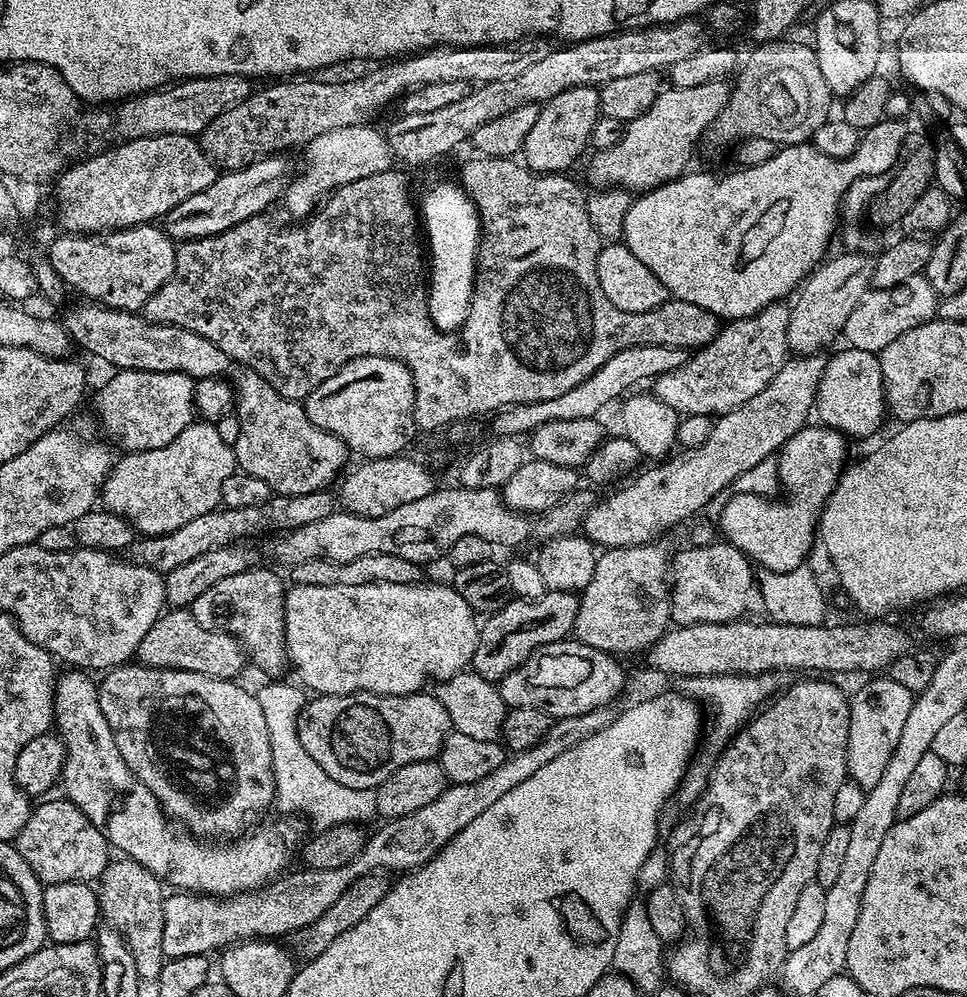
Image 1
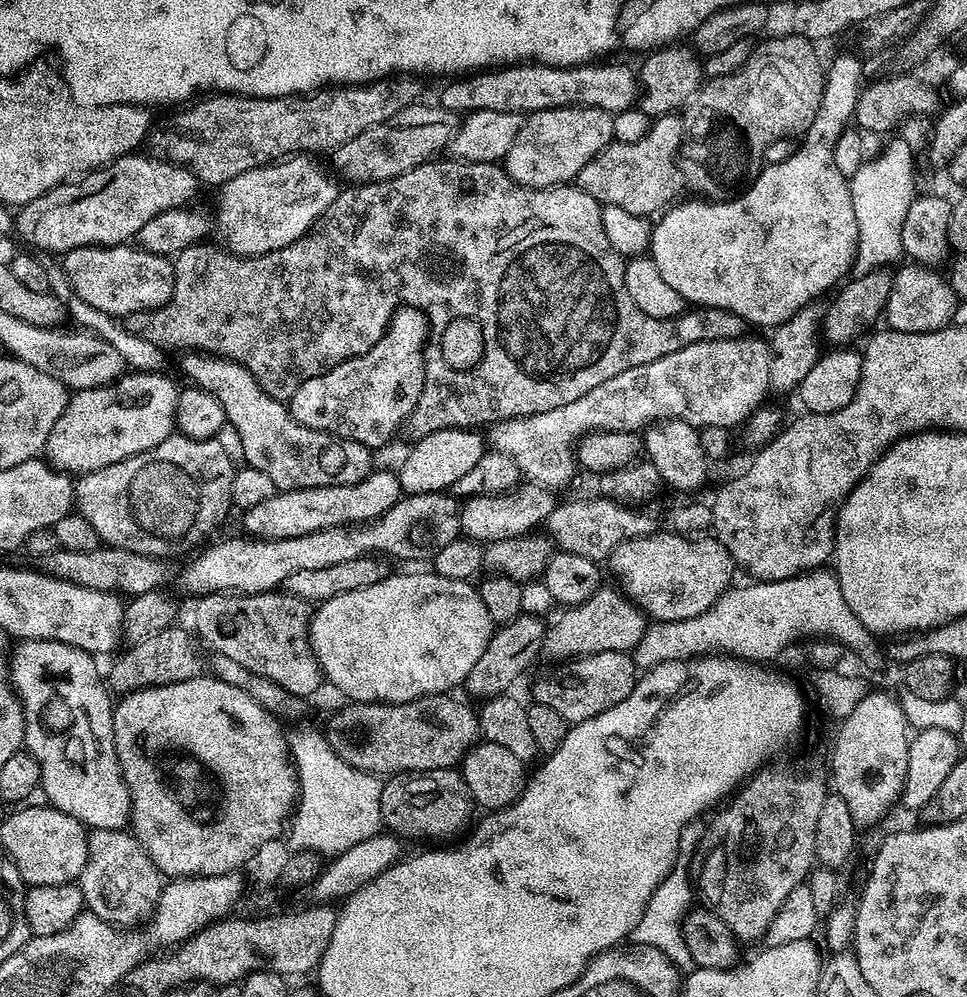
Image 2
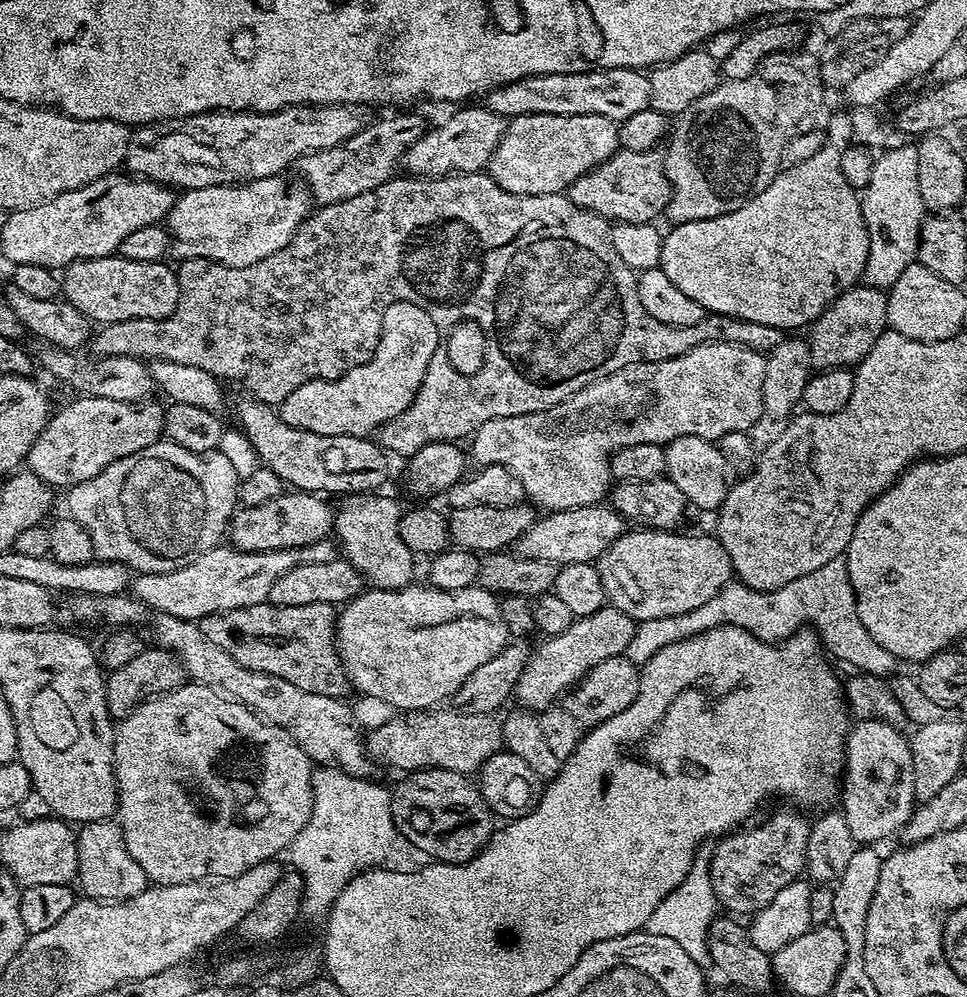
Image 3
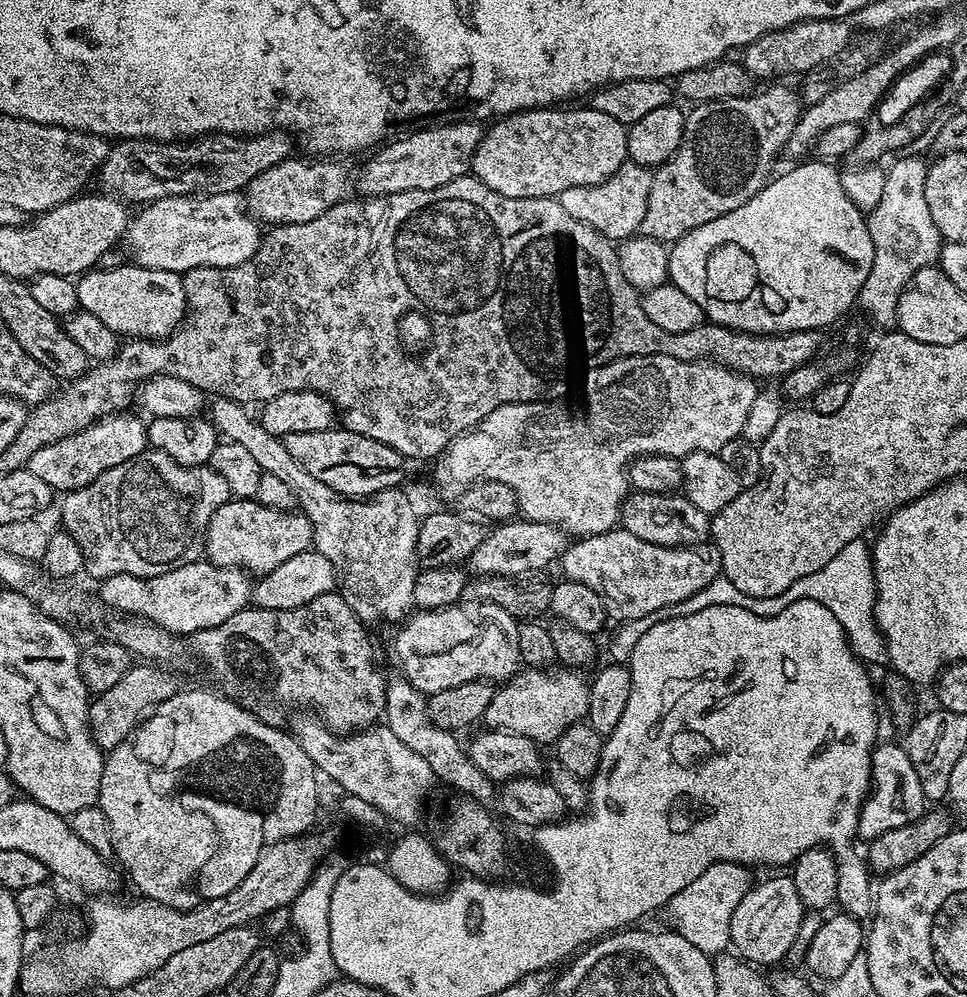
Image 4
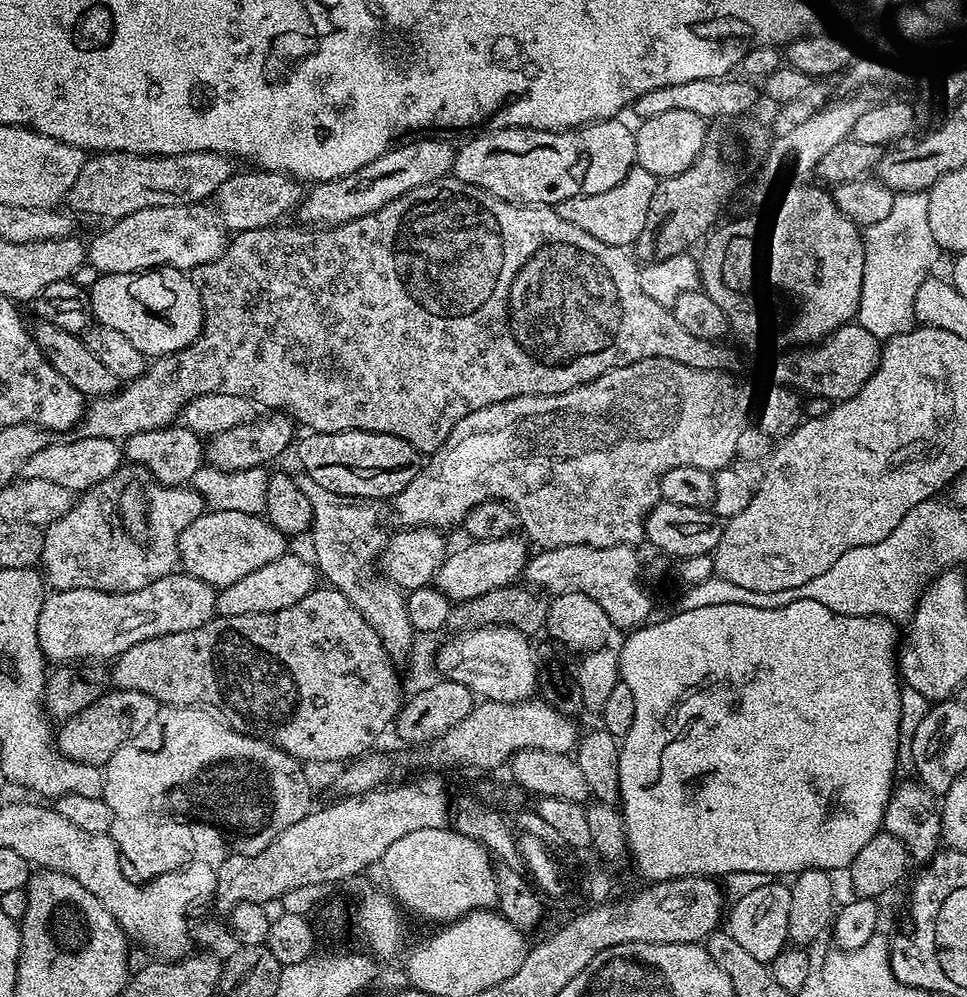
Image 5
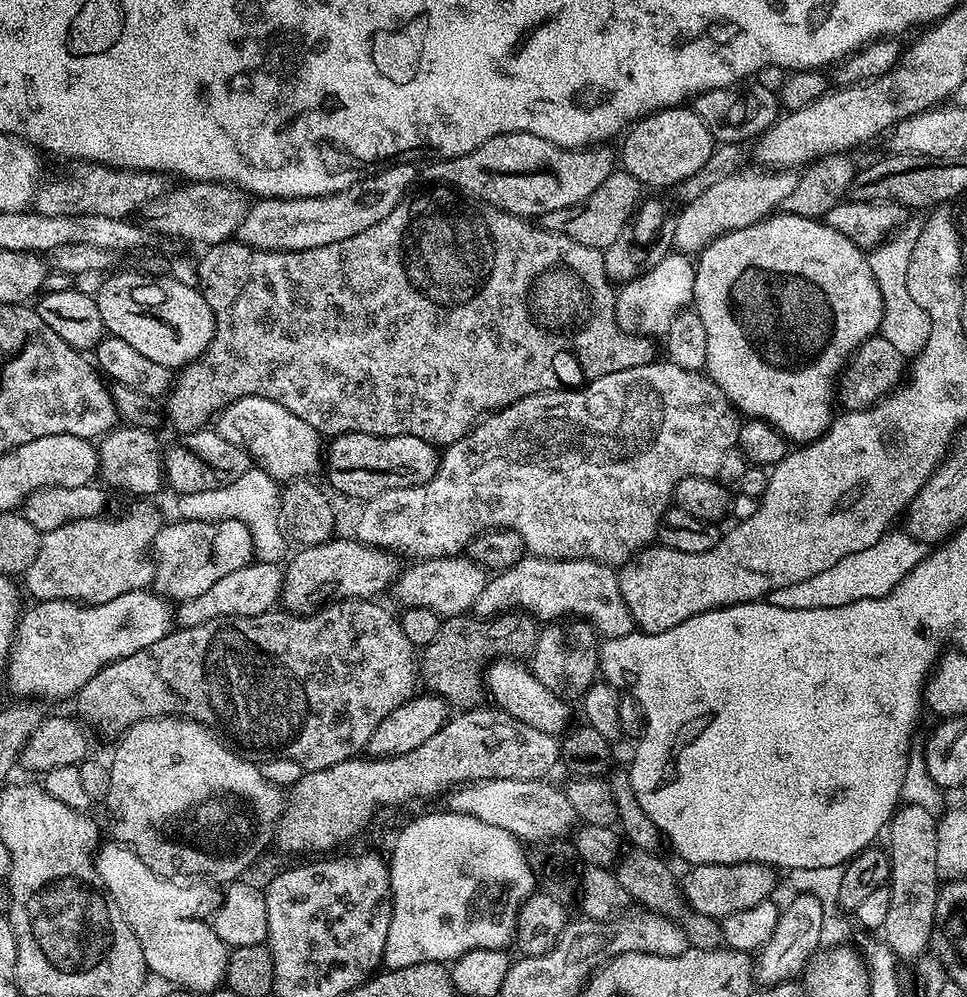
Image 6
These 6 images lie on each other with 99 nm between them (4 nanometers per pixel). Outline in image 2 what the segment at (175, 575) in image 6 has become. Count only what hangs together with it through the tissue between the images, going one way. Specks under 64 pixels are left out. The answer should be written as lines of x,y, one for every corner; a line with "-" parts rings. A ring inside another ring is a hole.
373,470
362,482
347,484
346,486
318,486
317,488
303,488
289,492
277,491
274,498
266,498
259,506
247,509
243,513
244,528
249,537
258,540
277,540
278,538
294,538
298,534
312,534
314,530
326,530
343,524
366,524
378,519
386,510
390,510
402,498
400,480
395,471
379,472

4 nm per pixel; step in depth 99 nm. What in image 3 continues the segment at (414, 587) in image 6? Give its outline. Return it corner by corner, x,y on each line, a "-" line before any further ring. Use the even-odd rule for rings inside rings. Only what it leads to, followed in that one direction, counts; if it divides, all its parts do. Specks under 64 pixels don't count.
591,504
561,512
548,512
537,518
514,544
515,555
545,560
557,566
590,564
599,561
600,555
626,531
623,516
611,506

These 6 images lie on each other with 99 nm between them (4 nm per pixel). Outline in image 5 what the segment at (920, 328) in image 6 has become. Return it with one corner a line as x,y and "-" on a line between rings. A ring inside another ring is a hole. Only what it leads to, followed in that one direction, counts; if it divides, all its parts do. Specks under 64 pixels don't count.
901,192
896,196
889,217
862,232
864,261
858,323
882,342
912,331
917,323
915,295
930,276
928,267
942,252
930,230
927,202
927,195
923,193

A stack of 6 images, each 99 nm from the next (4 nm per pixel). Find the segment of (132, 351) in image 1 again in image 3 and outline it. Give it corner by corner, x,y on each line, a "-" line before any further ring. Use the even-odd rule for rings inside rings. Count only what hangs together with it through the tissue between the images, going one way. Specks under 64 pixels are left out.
251,398
243,399
236,404
239,431
250,438
259,463
274,470
285,485
317,494
367,494
383,489
383,484
388,480
389,457
379,443
362,436
323,436
310,430
298,430
294,426
286,426
273,405
261,404
259,400

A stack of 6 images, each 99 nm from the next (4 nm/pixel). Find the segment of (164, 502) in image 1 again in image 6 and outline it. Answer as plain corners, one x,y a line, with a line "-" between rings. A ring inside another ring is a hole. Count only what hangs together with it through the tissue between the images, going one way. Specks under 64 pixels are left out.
140,498
125,510
121,516
107,520
101,514
92,518
82,518
74,522
66,522
66,526
58,526
58,530
43,533
40,538
38,558
30,562
22,580
28,583
28,592
33,601
41,600
78,600
81,604
105,604
114,602
114,598
122,598
122,594
139,592
147,589
156,579
156,561
154,545
160,533
162,519
160,512
147,499

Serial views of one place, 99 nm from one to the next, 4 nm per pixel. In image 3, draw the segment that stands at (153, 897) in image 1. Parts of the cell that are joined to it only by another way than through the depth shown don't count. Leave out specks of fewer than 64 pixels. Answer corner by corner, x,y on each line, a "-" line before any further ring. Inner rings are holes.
115,819
95,820
83,825
76,832
76,845
78,846
76,875
81,888
79,891
87,899
119,902
134,898
149,888
149,878
142,870
142,866
138,866
134,858
130,858
130,850
126,850
124,835

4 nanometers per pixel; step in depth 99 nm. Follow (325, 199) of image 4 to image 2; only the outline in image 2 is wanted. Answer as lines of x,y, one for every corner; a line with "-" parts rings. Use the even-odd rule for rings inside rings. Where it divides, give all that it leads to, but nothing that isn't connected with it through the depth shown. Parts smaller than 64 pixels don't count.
417,102
406,110
398,110
398,114
394,114
394,118
390,118
386,124
370,126
370,130
362,130
362,134
358,134
358,138
350,138
341,148
335,149
330,156
330,159
336,163
337,169
335,168
335,171
337,173
340,171
348,179
348,182
375,182
389,180
398,174
406,174
418,165
439,157
443,153
440,151
451,145
454,134
460,128
461,117
455,112
448,112
435,103
432,103
433,105
424,103

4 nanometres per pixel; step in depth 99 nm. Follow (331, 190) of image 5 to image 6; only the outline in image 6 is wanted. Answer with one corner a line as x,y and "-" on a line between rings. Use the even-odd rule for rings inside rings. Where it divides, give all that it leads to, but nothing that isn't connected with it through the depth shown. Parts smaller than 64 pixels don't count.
404,162
389,163
365,176
358,183
350,185
346,190
329,196
303,196
302,198
269,196
257,199
249,207
240,227
238,239
246,246
258,250
297,252
298,250
314,250
314,246
330,246
330,242
342,242
342,238
354,238
354,234
362,234
370,230
370,226
378,226
378,222
382,222
382,218
386,218
390,210
400,207
402,201
409,195
408,187
415,182
416,176
418,180
418,168
416,172
414,165
400,163

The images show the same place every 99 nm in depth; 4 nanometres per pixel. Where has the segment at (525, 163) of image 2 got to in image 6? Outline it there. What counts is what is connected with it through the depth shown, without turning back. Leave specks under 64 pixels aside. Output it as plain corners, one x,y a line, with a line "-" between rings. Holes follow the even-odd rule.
507,132
482,142
482,146
470,150
470,154
437,161
425,172
423,169
423,179
425,176
433,185
463,190
469,197
482,199
504,212
525,218
542,218
554,210
582,203
614,171
608,146
563,148
525,132

